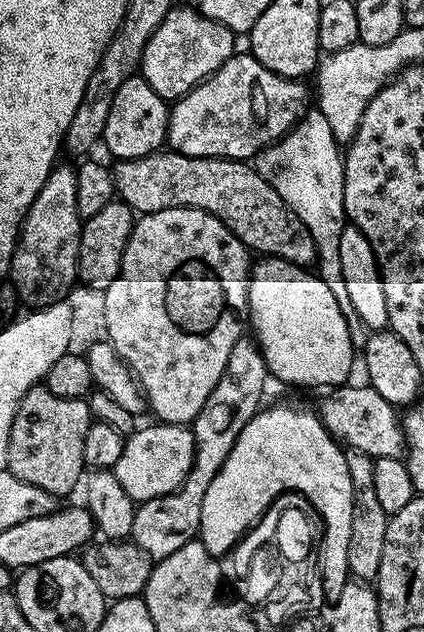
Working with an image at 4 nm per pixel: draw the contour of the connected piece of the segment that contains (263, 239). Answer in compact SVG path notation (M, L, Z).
M161 150L148 156L121 160L112 168L112 181L116 183L115 195L128 204L133 213L147 214L171 208L193 208L209 212L243 242L253 253L261 252L264 258L275 258L307 269L317 263L316 246L310 230L294 211L284 204L274 186L256 171L251 163L243 160L225 160L218 156L183 156L180 152Z

